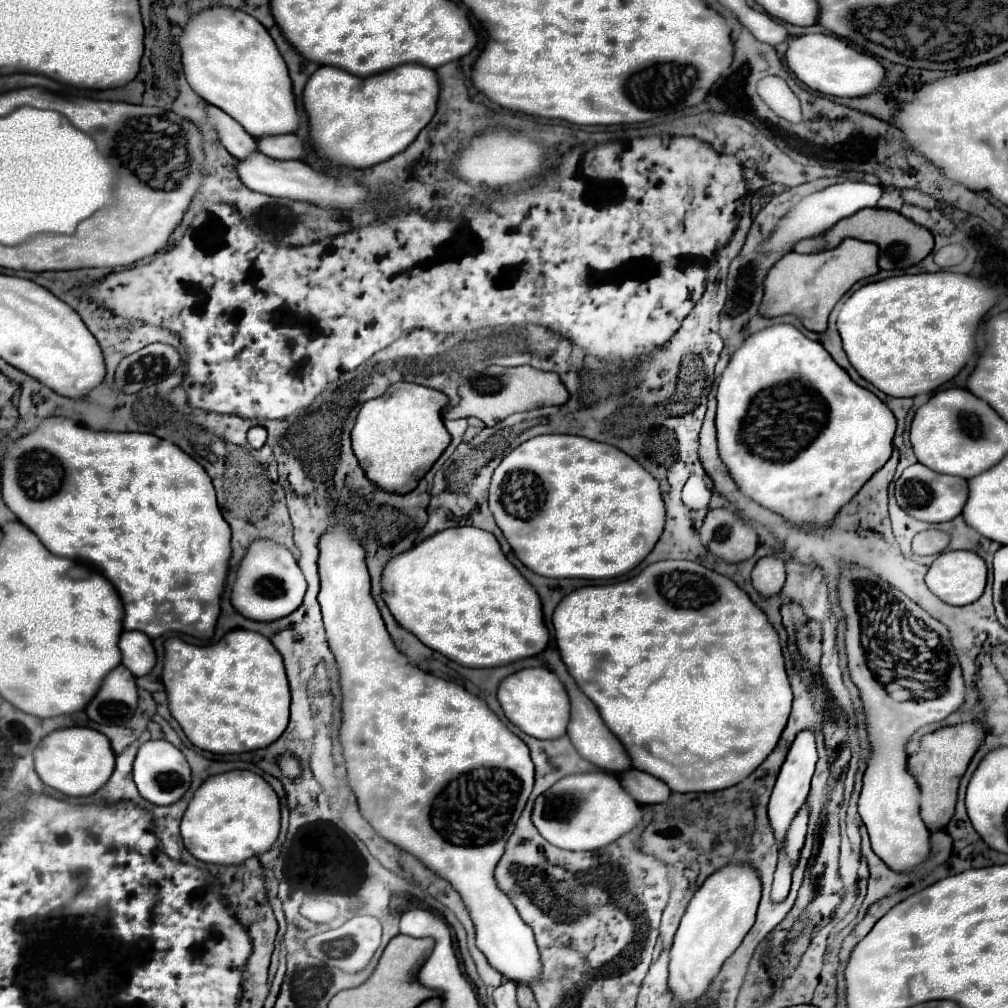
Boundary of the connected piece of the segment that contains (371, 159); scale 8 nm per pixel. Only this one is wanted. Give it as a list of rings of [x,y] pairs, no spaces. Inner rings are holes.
[[[406,63],[402,67],[396,67],[366,79],[356,77],[338,67],[322,65],[306,83],[304,109],[310,119],[310,133],[312,133],[312,141],[318,155],[334,165],[364,169],[364,167],[382,163],[394,157],[396,153],[404,151],[434,117],[438,95],[440,95],[438,73],[418,63]]]

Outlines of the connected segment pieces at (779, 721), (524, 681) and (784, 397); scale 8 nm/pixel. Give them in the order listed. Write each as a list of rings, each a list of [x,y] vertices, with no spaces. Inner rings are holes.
[[[658,561],[648,565],[640,575],[608,583],[608,585],[592,585],[582,587],[570,595],[566,595],[554,615],[554,637],[556,645],[560,649],[560,657],[568,669],[568,673],[574,677],[582,693],[598,707],[604,723],[610,727],[610,731],[622,741],[626,747],[632,765],[636,769],[642,769],[646,773],[652,773],[654,777],[666,781],[672,791],[688,793],[698,787],[698,783],[718,783],[718,791],[732,787],[740,781],[744,781],[752,771],[758,769],[758,765],[774,751],[786,721],[790,717],[792,709],[792,687],[784,669],[784,657],[782,657],[782,645],[776,629],[770,625],[766,613],[756,607],[756,603],[746,595],[744,589],[740,589],[732,579],[726,575],[720,575],[712,569],[702,567],[696,561]]]
[[[534,667],[506,677],[498,687],[498,701],[504,709],[504,715],[526,735],[536,739],[558,739],[566,735],[570,721],[570,697],[566,685],[558,679],[558,675],[554,675],[554,671]]]
[[[778,323],[778,325],[770,325],[758,333],[752,333],[740,349],[736,349],[730,357],[728,367],[722,373],[722,379],[718,383],[718,415],[716,415],[716,431],[718,431],[718,451],[722,461],[728,465],[732,479],[736,481],[736,485],[740,487],[740,491],[754,499],[758,505],[782,515],[784,519],[796,523],[796,525],[830,525],[830,521],[834,519],[834,515],[838,513],[838,509],[848,503],[858,489],[870,479],[870,475],[874,471],[878,471],[892,455],[892,439],[894,439],[894,431],[896,431],[896,417],[894,413],[888,409],[888,405],[878,399],[872,391],[858,387],[846,371],[842,371],[842,367],[838,367],[834,363],[834,359],[830,359],[830,355],[826,355],[826,349],[818,343],[818,341],[810,341],[806,335],[802,335],[794,325],[788,323]],[[800,513],[830,513],[828,521],[800,521],[804,517],[800,517]]]

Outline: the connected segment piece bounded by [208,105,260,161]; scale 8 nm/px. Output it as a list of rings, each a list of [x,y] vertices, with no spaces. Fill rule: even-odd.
[[[208,107],[208,115],[214,123],[214,129],[218,133],[218,139],[220,143],[238,159],[238,161],[244,161],[248,159],[250,155],[254,153],[260,153],[258,151],[258,141],[248,135],[244,131],[244,127],[240,123],[236,123],[230,115],[226,115],[222,109],[218,107]]]

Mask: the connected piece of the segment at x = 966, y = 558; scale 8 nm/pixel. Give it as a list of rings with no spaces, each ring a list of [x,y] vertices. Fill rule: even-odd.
[[[944,551],[936,557],[926,573],[928,589],[950,605],[968,605],[974,603],[986,585],[986,563],[974,551]]]

